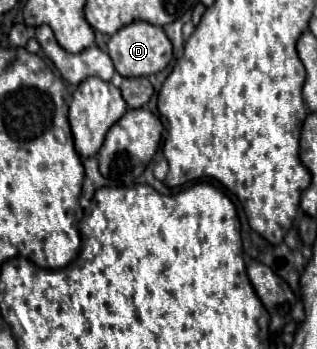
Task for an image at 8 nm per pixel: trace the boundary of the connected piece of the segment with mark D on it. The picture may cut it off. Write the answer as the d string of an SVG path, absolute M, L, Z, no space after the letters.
M135 21L131 25L125 25L109 39L109 57L113 59L115 71L121 77L143 77L153 75L165 69L173 57L173 45L169 37L165 35L163 27L151 25L147 21Z

